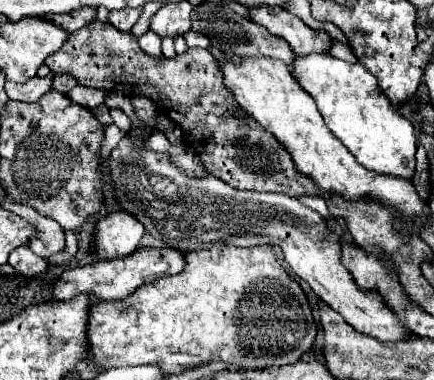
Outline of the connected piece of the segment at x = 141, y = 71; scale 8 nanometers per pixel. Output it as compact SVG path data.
M94 19L86 27L74 31L70 35L70 39L64 43L64 47L60 47L60 51L56 51L54 55L50 55L50 59L46 59L46 65L54 73L74 75L78 79L78 83L88 85L88 87L106 89L110 93L114 91L114 93L124 93L124 95L136 93L136 95L146 95L146 97L154 99L154 103L160 107L160 113L166 113L166 117L170 117L174 123L178 123L184 131L188 131L192 135L190 147L192 147L192 151L198 153L198 157L202 159L206 169L214 177L222 179L224 183L228 183L234 189L278 191L278 193L286 193L290 197L318 193L318 187L314 187L314 183L310 183L310 179L306 179L306 175L294 171L294 163L292 163L290 155L274 139L274 135L270 135L266 129L262 129L262 125L258 121L254 121L246 111L242 111L242 107L234 99L234 93L224 85L224 75L218 69L218 61L214 59L214 55L208 49L188 49L186 53L176 55L172 59L150 57L140 49L136 35L118 31L110 23L102 23L102 21Z

